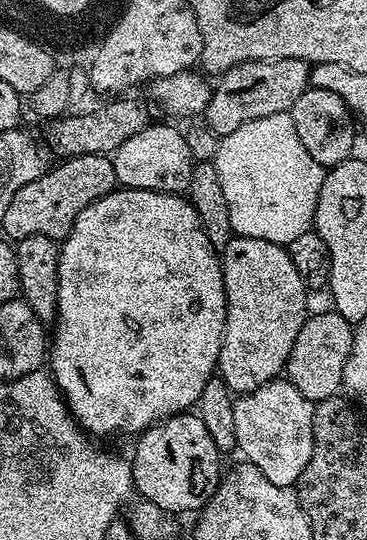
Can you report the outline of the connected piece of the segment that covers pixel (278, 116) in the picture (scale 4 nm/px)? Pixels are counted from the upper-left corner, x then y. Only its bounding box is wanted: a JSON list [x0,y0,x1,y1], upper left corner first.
[213,112,327,246]

